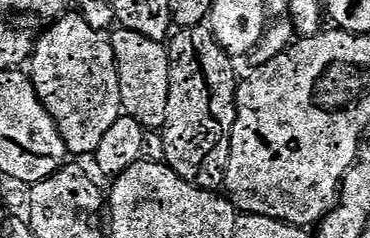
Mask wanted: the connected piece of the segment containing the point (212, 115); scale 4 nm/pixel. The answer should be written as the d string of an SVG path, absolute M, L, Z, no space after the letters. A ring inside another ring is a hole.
M205 26L183 28L172 37L173 45L168 45L169 53L169 105L165 115L164 163L179 174L191 186L217 190L224 185L225 170L229 167L229 151L233 127L237 121L237 76L233 73L234 57L221 48L210 29Z

